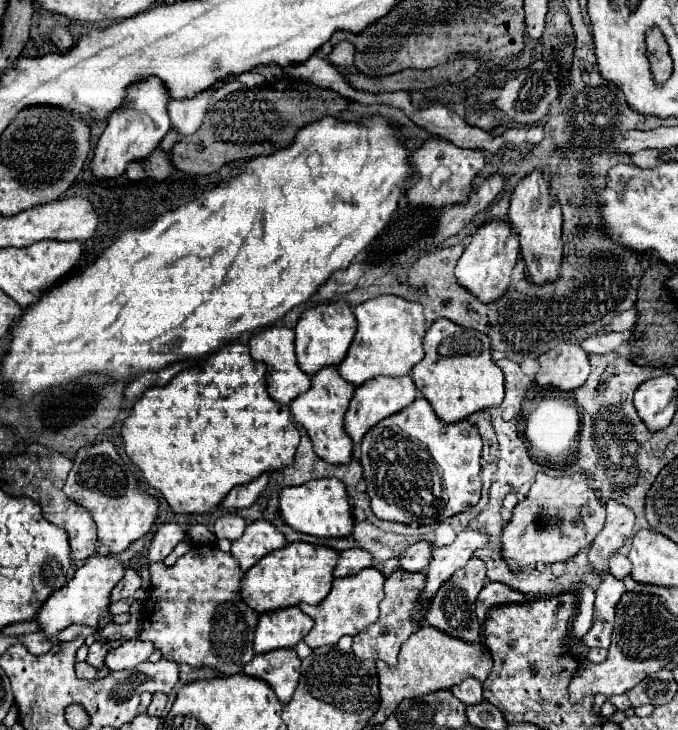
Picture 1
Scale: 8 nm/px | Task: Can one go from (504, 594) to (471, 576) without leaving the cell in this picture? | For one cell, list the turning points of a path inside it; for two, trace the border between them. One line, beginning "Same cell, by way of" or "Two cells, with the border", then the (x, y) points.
Two cells, with the border (482, 624), (478, 620), (475, 609), (477, 597), (479, 596), (479, 593), (484, 589), (486, 582)

